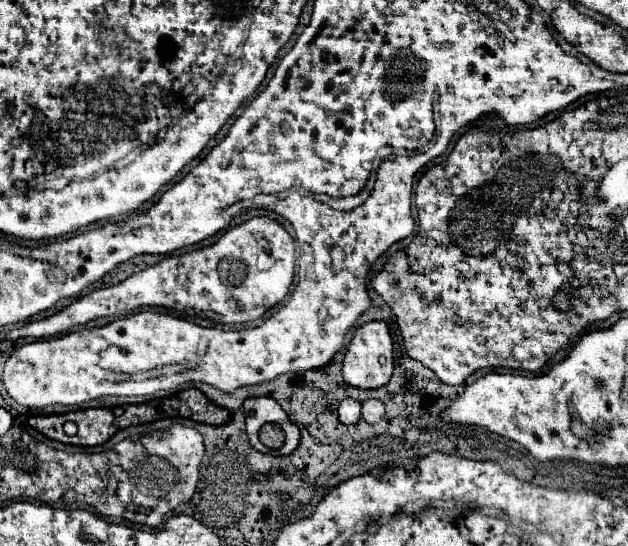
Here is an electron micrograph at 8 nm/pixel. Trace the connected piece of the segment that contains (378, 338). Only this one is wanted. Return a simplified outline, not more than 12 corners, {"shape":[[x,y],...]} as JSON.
{"shape":[[384,321],[358,327],[342,363],[344,381],[378,389],[394,369]]}

